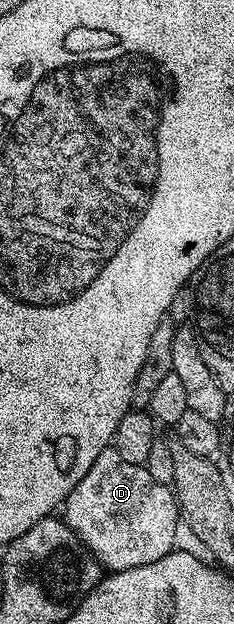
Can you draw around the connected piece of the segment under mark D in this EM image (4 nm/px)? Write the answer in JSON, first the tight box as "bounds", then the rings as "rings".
{"bounds":[63,448,179,571],"rings":[[[114,448],[99,452],[87,476],[83,476],[83,480],[79,480],[79,484],[75,484],[75,488],[71,488],[71,492],[65,497],[64,510],[63,521],[76,532],[77,538],[106,571],[150,566],[155,560],[163,560],[163,556],[174,550],[175,524],[179,517],[177,495],[170,487],[159,484],[159,480],[155,480],[155,476],[151,476],[144,465],[124,461]]]}

